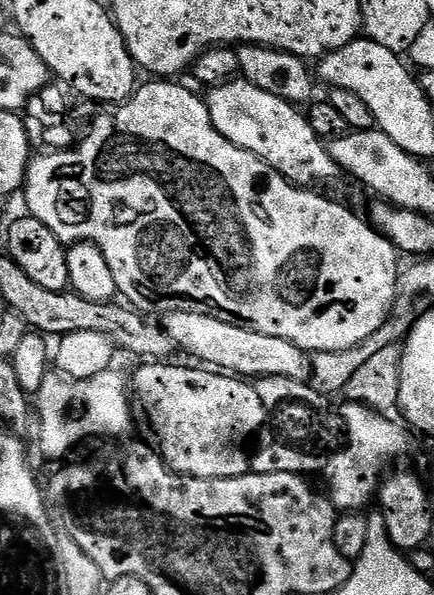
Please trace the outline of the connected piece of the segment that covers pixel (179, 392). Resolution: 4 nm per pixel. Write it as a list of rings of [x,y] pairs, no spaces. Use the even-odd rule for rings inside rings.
[[[142,363],[132,377],[132,389],[138,392],[138,401],[158,436],[157,448],[166,464],[183,477],[239,477],[251,468],[252,461],[246,457],[246,440],[266,421],[268,410],[260,401],[255,386],[249,380],[222,371],[211,371],[206,367],[189,369],[186,365],[170,363]]]

